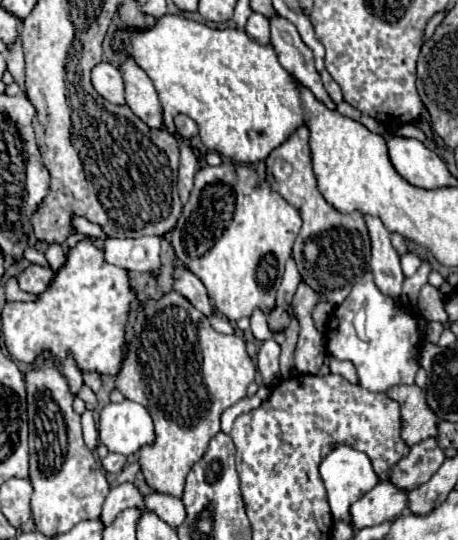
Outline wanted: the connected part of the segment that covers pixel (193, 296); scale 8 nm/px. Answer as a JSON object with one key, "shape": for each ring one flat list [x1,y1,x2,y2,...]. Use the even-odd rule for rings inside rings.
{"shape":[[176,261,176,283,174,283,174,289,180,291,198,311,202,311,204,315,214,315,214,309,212,309,212,301,206,293,206,287,202,285,202,281,192,275,190,271,186,271,186,267]]}

